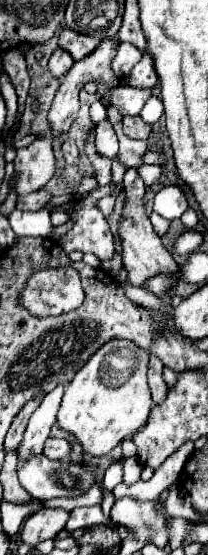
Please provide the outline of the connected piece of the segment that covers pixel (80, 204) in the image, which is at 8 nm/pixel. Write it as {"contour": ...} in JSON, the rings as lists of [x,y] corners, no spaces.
{"contour":[[[112,184],[95,189],[85,198],[77,200],[71,212],[71,218],[75,220],[75,226],[59,240],[59,246],[71,254],[75,250],[79,252],[91,252],[101,262],[111,262],[115,256],[115,238],[109,230],[109,224],[105,216],[95,208],[95,202],[105,195],[111,194],[117,188]]]}

